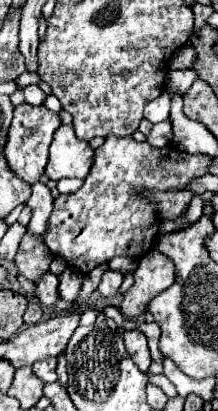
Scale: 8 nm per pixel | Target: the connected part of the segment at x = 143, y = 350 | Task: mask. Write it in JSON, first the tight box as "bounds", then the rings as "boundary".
{"bounds":[123,330,151,372],"boundary":[[[129,330],[129,332],[123,332],[123,338],[125,338],[127,352],[133,358],[133,362],[137,364],[137,368],[141,372],[149,372],[151,356],[149,356],[149,346],[147,346],[145,334],[139,330]]]}

